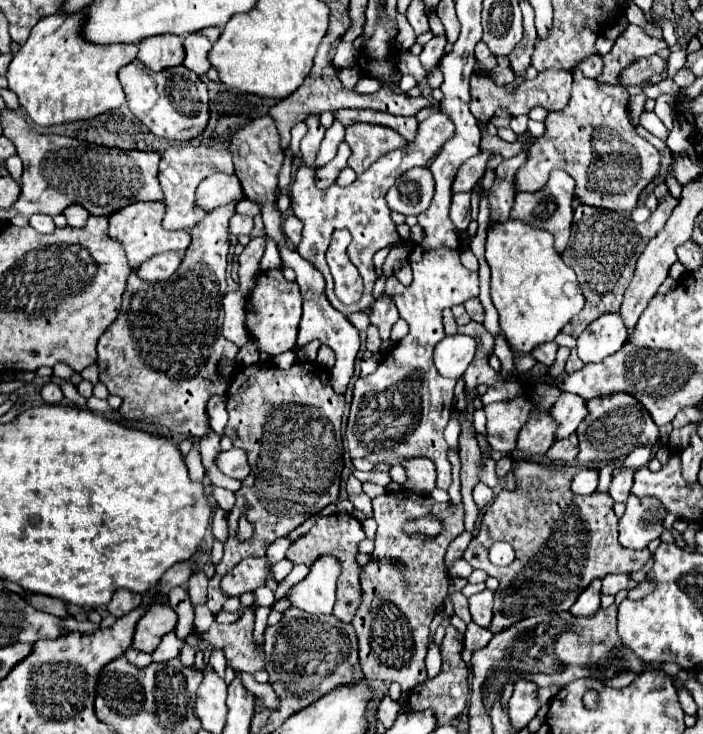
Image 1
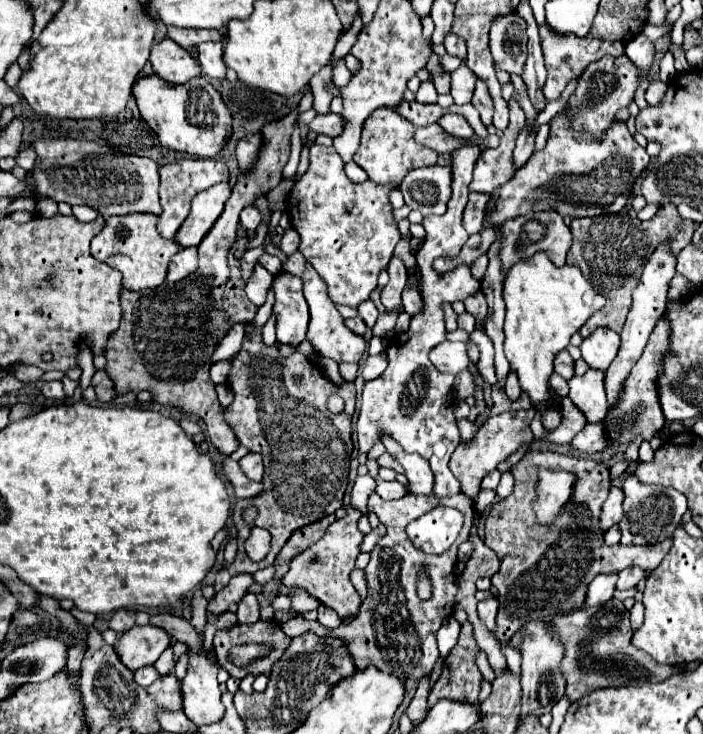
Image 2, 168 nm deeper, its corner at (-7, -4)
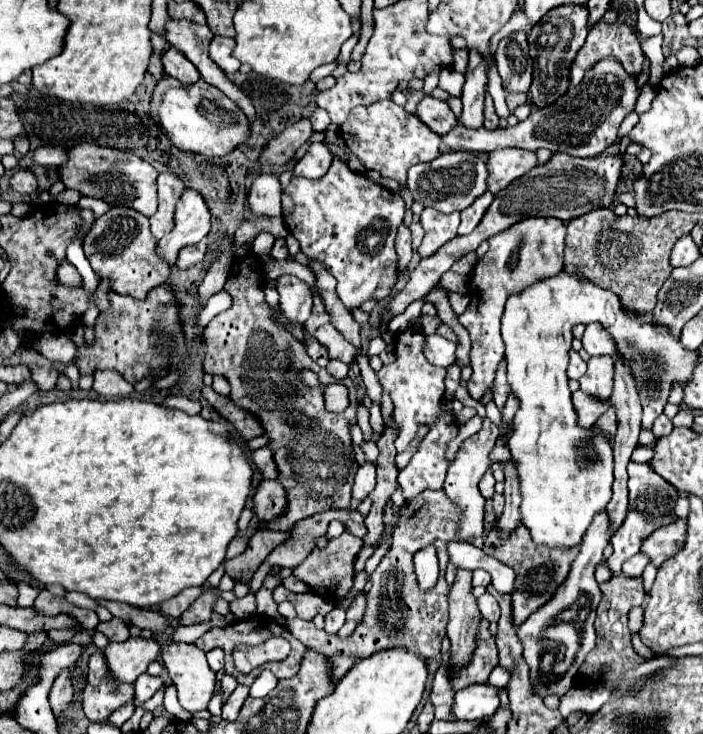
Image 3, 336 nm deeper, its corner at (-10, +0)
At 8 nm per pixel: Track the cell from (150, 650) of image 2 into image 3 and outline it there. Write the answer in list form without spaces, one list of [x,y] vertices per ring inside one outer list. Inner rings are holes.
[[[130,637],[122,643],[110,643],[104,649],[104,657],[116,681],[134,683],[136,677],[142,675],[148,665],[160,655],[160,651],[162,645],[154,637]]]

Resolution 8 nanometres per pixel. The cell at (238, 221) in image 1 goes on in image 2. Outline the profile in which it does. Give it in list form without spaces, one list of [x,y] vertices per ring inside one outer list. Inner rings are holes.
[[[249,205],[241,211],[241,225],[247,229],[247,231],[255,231],[257,225],[261,223],[261,211],[255,207],[255,205]]]

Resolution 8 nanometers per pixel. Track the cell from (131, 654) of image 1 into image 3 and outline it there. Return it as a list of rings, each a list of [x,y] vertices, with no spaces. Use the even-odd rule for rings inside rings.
[[[142,673],[142,677],[138,677],[138,681],[134,681],[134,689],[136,689],[136,705],[150,699],[156,689],[160,689],[164,685],[164,681],[160,677],[154,677],[154,675],[148,675],[148,673]]]

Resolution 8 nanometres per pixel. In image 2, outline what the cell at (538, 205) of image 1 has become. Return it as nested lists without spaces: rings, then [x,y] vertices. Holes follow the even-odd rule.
[[[541,211],[541,213],[531,213],[525,217],[511,219],[501,227],[501,249],[499,249],[501,273],[505,277],[507,269],[511,265],[515,265],[519,259],[527,259],[527,257],[535,255],[537,251],[547,253],[547,257],[553,261],[553,265],[563,267],[569,247],[571,247],[571,229],[565,225],[563,217],[555,211]]]

